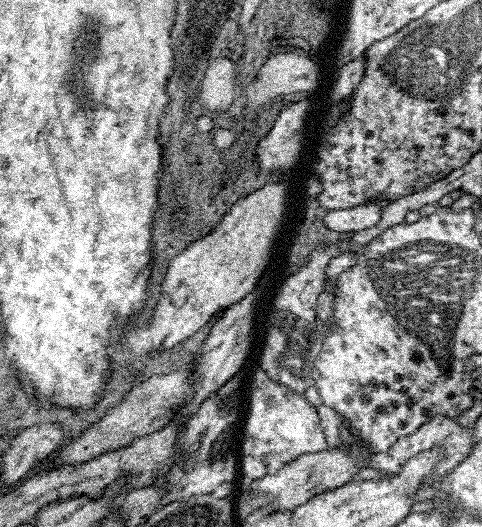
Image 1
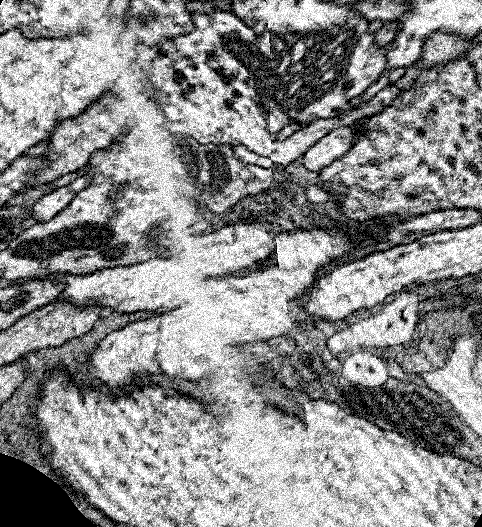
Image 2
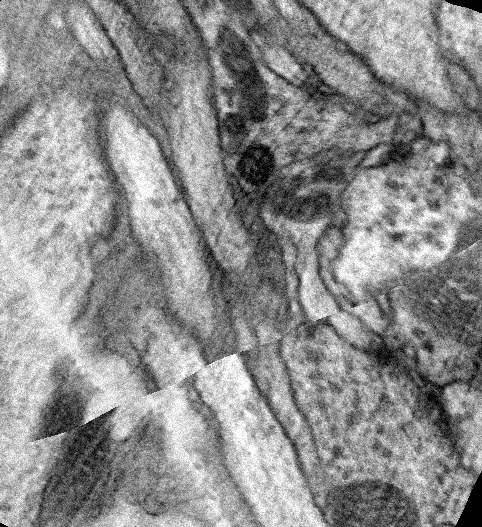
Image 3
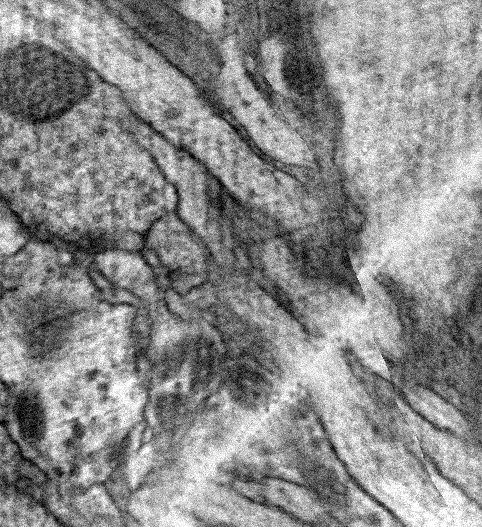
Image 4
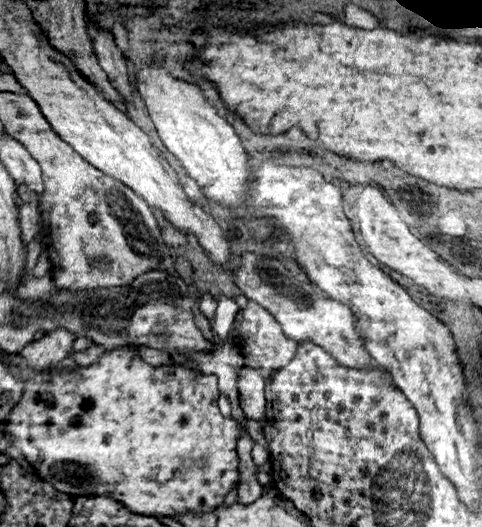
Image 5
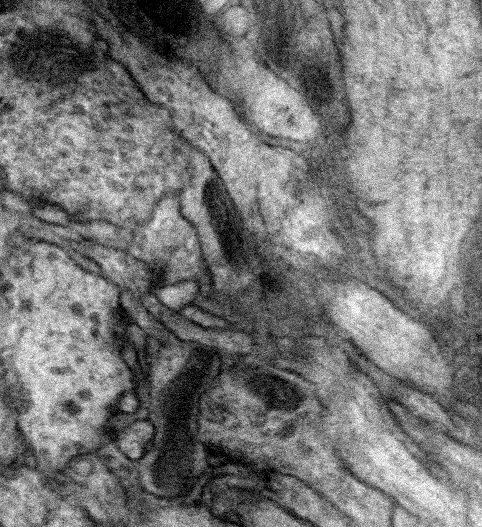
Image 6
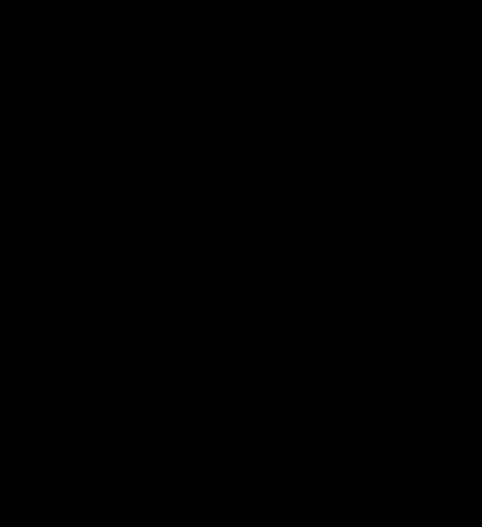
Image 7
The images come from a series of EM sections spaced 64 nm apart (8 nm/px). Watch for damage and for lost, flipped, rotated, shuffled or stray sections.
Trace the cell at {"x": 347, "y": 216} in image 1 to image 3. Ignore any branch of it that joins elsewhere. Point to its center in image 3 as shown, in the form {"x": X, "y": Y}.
{"x": 348, "y": 326}

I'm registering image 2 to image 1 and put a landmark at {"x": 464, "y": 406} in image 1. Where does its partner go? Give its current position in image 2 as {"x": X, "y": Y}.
{"x": 215, "y": 14}

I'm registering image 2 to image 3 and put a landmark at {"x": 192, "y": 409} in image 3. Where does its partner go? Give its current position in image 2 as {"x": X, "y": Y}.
{"x": 385, "y": 309}

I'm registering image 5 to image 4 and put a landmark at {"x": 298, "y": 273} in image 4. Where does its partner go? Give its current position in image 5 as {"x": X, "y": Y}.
{"x": 256, "y": 212}

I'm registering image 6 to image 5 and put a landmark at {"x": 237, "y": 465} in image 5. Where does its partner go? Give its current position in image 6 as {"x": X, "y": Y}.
{"x": 33, "y": 238}

